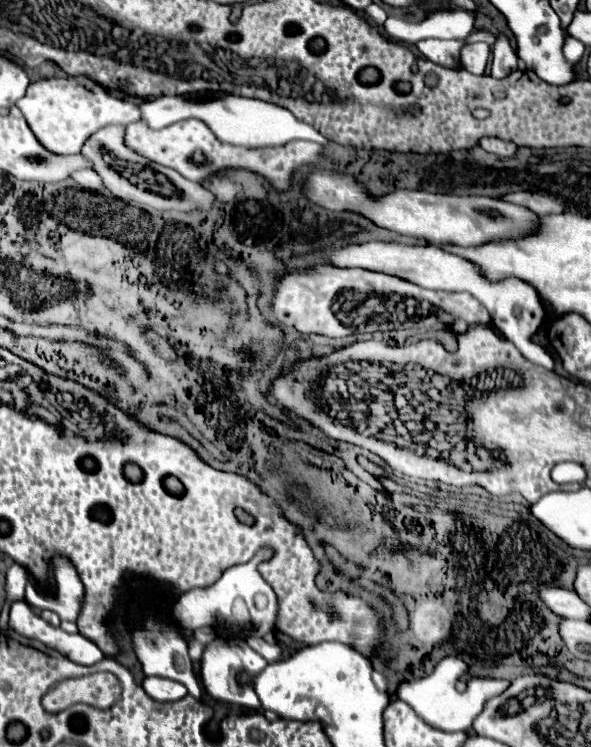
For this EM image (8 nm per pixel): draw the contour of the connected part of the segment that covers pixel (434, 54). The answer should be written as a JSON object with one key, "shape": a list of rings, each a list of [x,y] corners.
{"shape":[[[422,39],[416,43],[420,53],[432,63],[448,69],[460,67],[460,49],[466,41],[442,41],[442,39]]]}

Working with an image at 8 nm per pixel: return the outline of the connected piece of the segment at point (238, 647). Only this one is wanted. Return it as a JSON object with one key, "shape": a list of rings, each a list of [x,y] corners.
{"shape":[[[214,639],[212,643],[208,643],[204,647],[202,659],[200,659],[200,679],[204,685],[204,691],[216,699],[216,701],[224,701],[224,703],[236,703],[240,707],[250,707],[250,709],[260,709],[260,701],[258,695],[254,693],[254,687],[250,683],[240,683],[238,677],[242,673],[254,677],[258,675],[264,667],[266,667],[266,659],[262,655],[258,655],[252,647],[248,647],[246,641],[224,641],[224,639]]]}

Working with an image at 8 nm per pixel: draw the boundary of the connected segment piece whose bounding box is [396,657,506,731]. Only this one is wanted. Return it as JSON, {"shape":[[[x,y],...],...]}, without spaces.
{"shape":[[[444,657],[436,669],[422,677],[422,679],[416,679],[416,681],[402,681],[396,689],[396,697],[404,703],[408,703],[414,713],[424,721],[428,723],[430,727],[436,727],[436,729],[442,729],[442,731],[468,731],[476,719],[476,715],[481,713],[484,709],[484,705],[500,695],[500,683],[506,681],[506,679],[490,679],[490,677],[470,677],[468,683],[466,683],[466,691],[456,691],[454,683],[458,681],[458,677],[466,675],[468,673],[468,665],[458,659],[458,657]]]}

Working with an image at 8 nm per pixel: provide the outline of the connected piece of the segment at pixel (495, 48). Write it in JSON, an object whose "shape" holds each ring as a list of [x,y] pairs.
{"shape":[[[506,35],[496,37],[496,41],[492,45],[492,55],[494,55],[494,59],[492,59],[492,75],[496,79],[502,79],[504,75],[508,75],[510,71],[516,69],[518,57],[516,57],[516,53],[514,53],[514,49],[511,47]]]}

